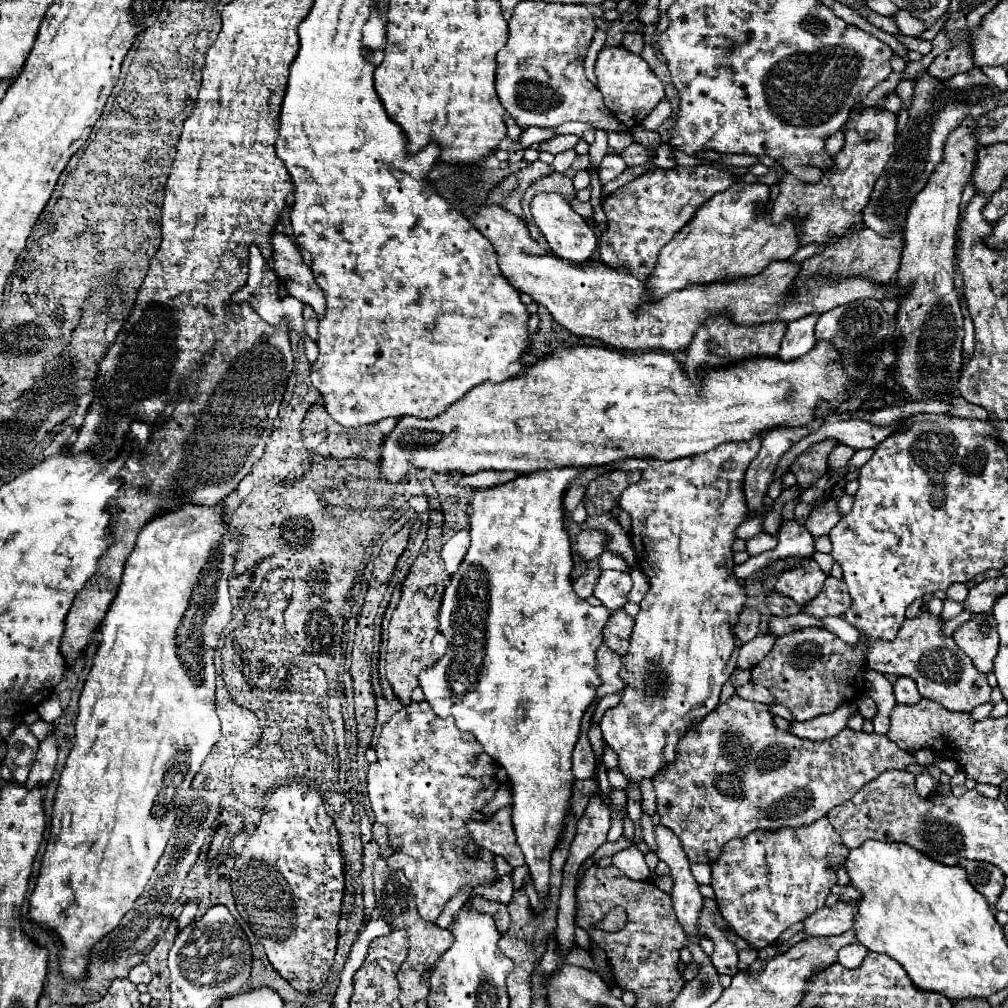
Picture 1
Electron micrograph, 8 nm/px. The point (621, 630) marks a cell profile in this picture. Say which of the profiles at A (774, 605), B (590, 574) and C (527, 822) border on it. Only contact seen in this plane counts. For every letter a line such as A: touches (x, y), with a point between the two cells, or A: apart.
A: apart
B: apart
C: touches (603, 629)

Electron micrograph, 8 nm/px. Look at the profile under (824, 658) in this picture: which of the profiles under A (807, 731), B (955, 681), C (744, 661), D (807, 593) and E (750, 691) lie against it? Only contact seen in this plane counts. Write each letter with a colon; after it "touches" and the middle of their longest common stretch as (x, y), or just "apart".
A: touches (828, 712)
B: touches (850, 644)
C: touches (766, 654)
D: apart
E: touches (766, 689)

